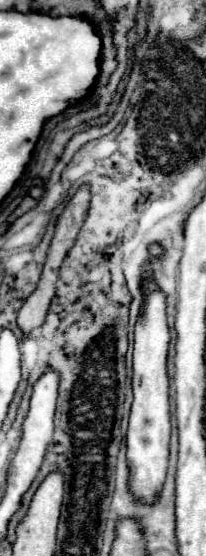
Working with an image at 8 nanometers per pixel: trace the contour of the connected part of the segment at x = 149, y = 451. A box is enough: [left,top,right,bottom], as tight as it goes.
[127,273,169,503]

